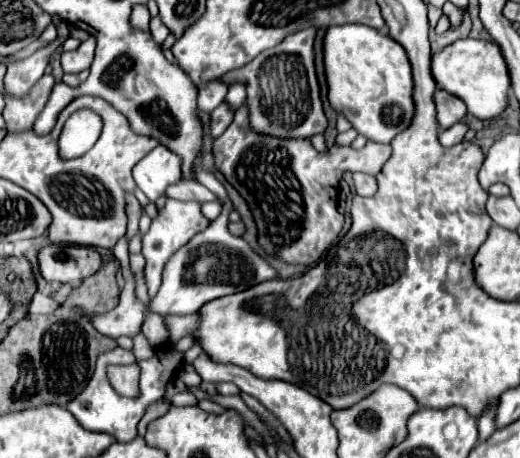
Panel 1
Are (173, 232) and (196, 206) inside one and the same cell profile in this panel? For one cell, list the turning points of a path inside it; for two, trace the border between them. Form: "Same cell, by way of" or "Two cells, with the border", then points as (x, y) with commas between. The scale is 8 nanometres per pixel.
Same cell, by way of (184, 219)

